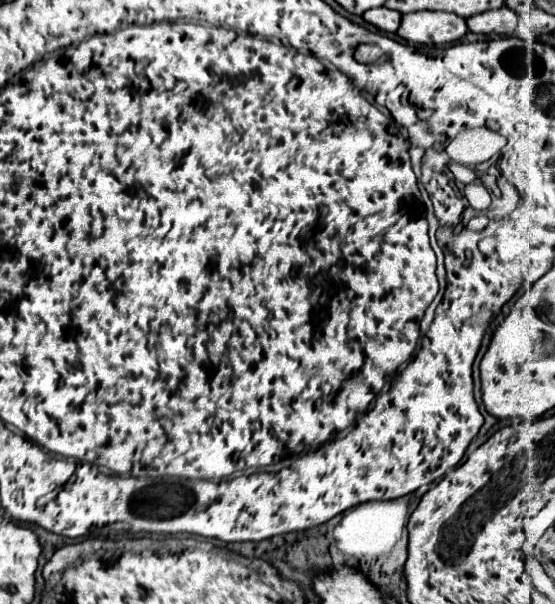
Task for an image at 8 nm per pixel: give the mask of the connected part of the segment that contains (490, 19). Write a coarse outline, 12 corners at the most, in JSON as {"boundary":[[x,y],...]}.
{"boundary":[[508,7],[466,19],[472,33],[512,35],[518,13]]}

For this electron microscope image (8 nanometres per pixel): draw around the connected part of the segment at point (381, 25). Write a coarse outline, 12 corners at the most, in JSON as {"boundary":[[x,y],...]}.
{"boundary":[[388,7],[368,9],[362,17],[378,29],[394,33],[402,15]]}

